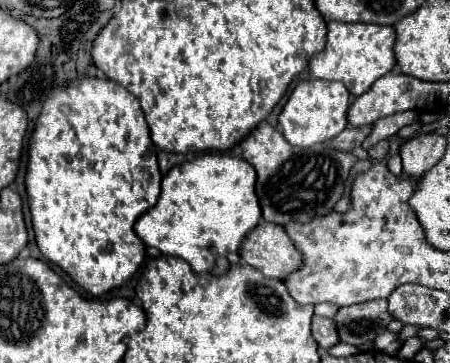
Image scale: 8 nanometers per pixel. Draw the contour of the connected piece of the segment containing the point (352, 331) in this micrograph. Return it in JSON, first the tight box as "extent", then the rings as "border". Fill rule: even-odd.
{"extent":[334,299,394,347],"border":[[[376,299],[350,307],[340,307],[334,321],[344,343],[364,347],[372,345],[380,333],[386,333],[388,323],[392,323],[394,317],[388,313],[388,301]]]}

